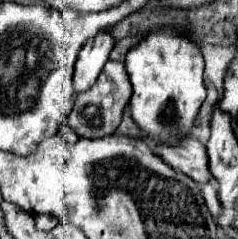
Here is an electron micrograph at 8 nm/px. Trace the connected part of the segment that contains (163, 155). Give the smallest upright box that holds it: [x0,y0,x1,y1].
[153,138,217,186]

